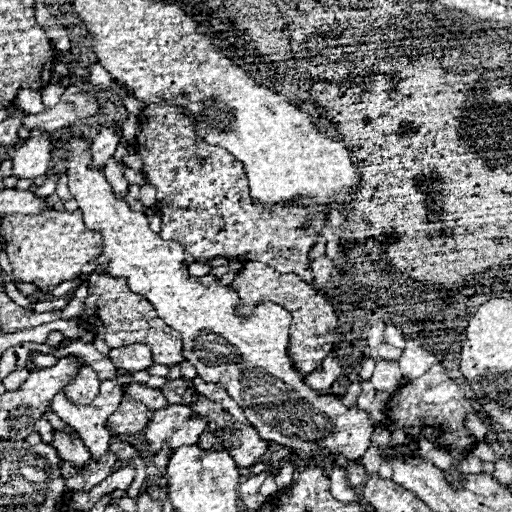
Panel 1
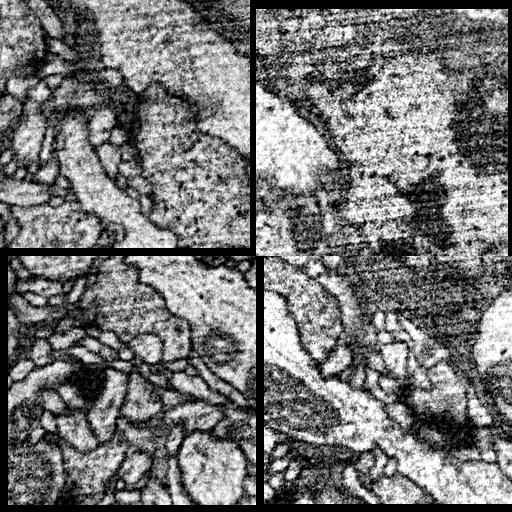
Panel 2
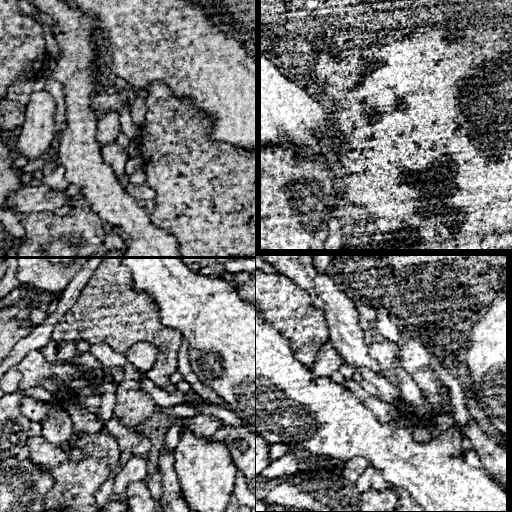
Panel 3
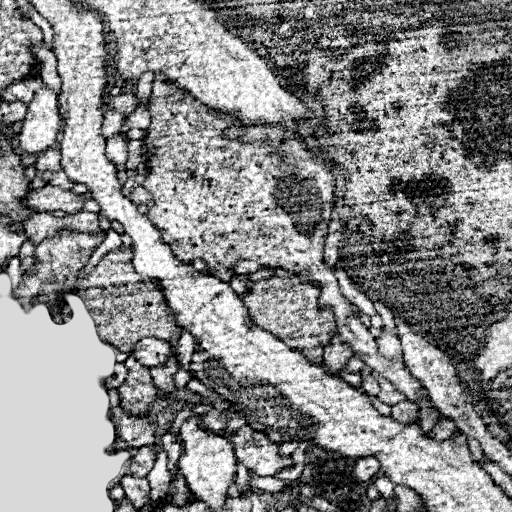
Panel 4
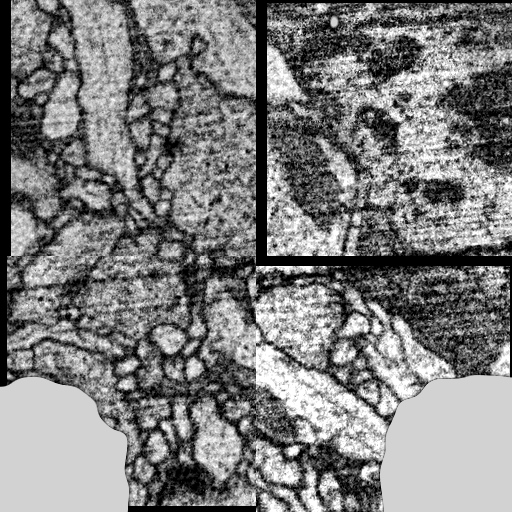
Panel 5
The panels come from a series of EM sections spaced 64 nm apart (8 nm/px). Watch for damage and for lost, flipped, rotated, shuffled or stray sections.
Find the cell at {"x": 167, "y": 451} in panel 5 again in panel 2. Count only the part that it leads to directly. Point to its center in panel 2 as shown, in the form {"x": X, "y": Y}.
{"x": 133, "y": 470}

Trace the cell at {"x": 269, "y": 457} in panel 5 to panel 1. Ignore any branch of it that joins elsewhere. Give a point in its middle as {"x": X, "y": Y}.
{"x": 242, "y": 441}

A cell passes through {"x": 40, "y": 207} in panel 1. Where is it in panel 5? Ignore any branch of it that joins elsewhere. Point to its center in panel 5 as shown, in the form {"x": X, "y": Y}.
{"x": 96, "y": 196}

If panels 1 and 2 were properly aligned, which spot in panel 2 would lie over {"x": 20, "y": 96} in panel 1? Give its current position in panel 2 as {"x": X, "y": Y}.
{"x": 14, "y": 87}

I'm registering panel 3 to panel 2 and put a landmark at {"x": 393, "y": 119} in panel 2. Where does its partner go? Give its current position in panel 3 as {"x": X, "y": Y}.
{"x": 401, "y": 103}

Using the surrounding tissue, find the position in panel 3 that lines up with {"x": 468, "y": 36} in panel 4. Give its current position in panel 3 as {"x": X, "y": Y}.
{"x": 472, "y": 29}

